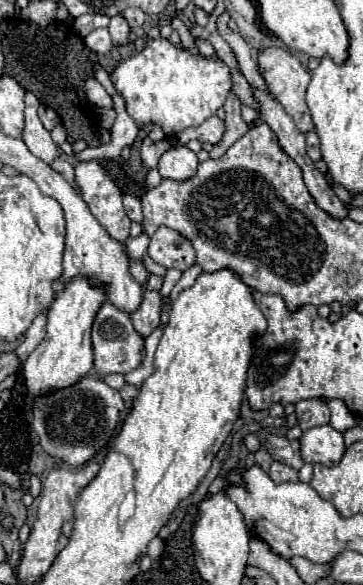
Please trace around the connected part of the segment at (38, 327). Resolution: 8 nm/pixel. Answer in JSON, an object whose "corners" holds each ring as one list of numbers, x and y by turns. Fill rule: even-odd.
{"corners":[[40,311,40,315,34,319,34,323,30,325,30,329,26,331,24,341,18,345,16,353,18,353,18,357,20,357,22,361,36,349,36,345,38,345,38,343,44,339,44,335,46,335,46,313,48,313,48,311]]}

